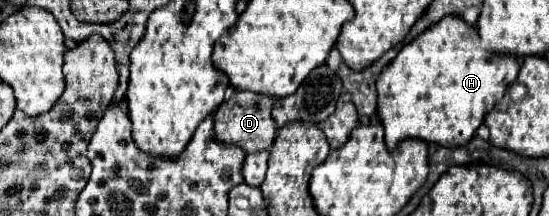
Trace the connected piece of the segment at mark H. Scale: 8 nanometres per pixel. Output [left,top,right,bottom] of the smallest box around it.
[377,16,519,150]

